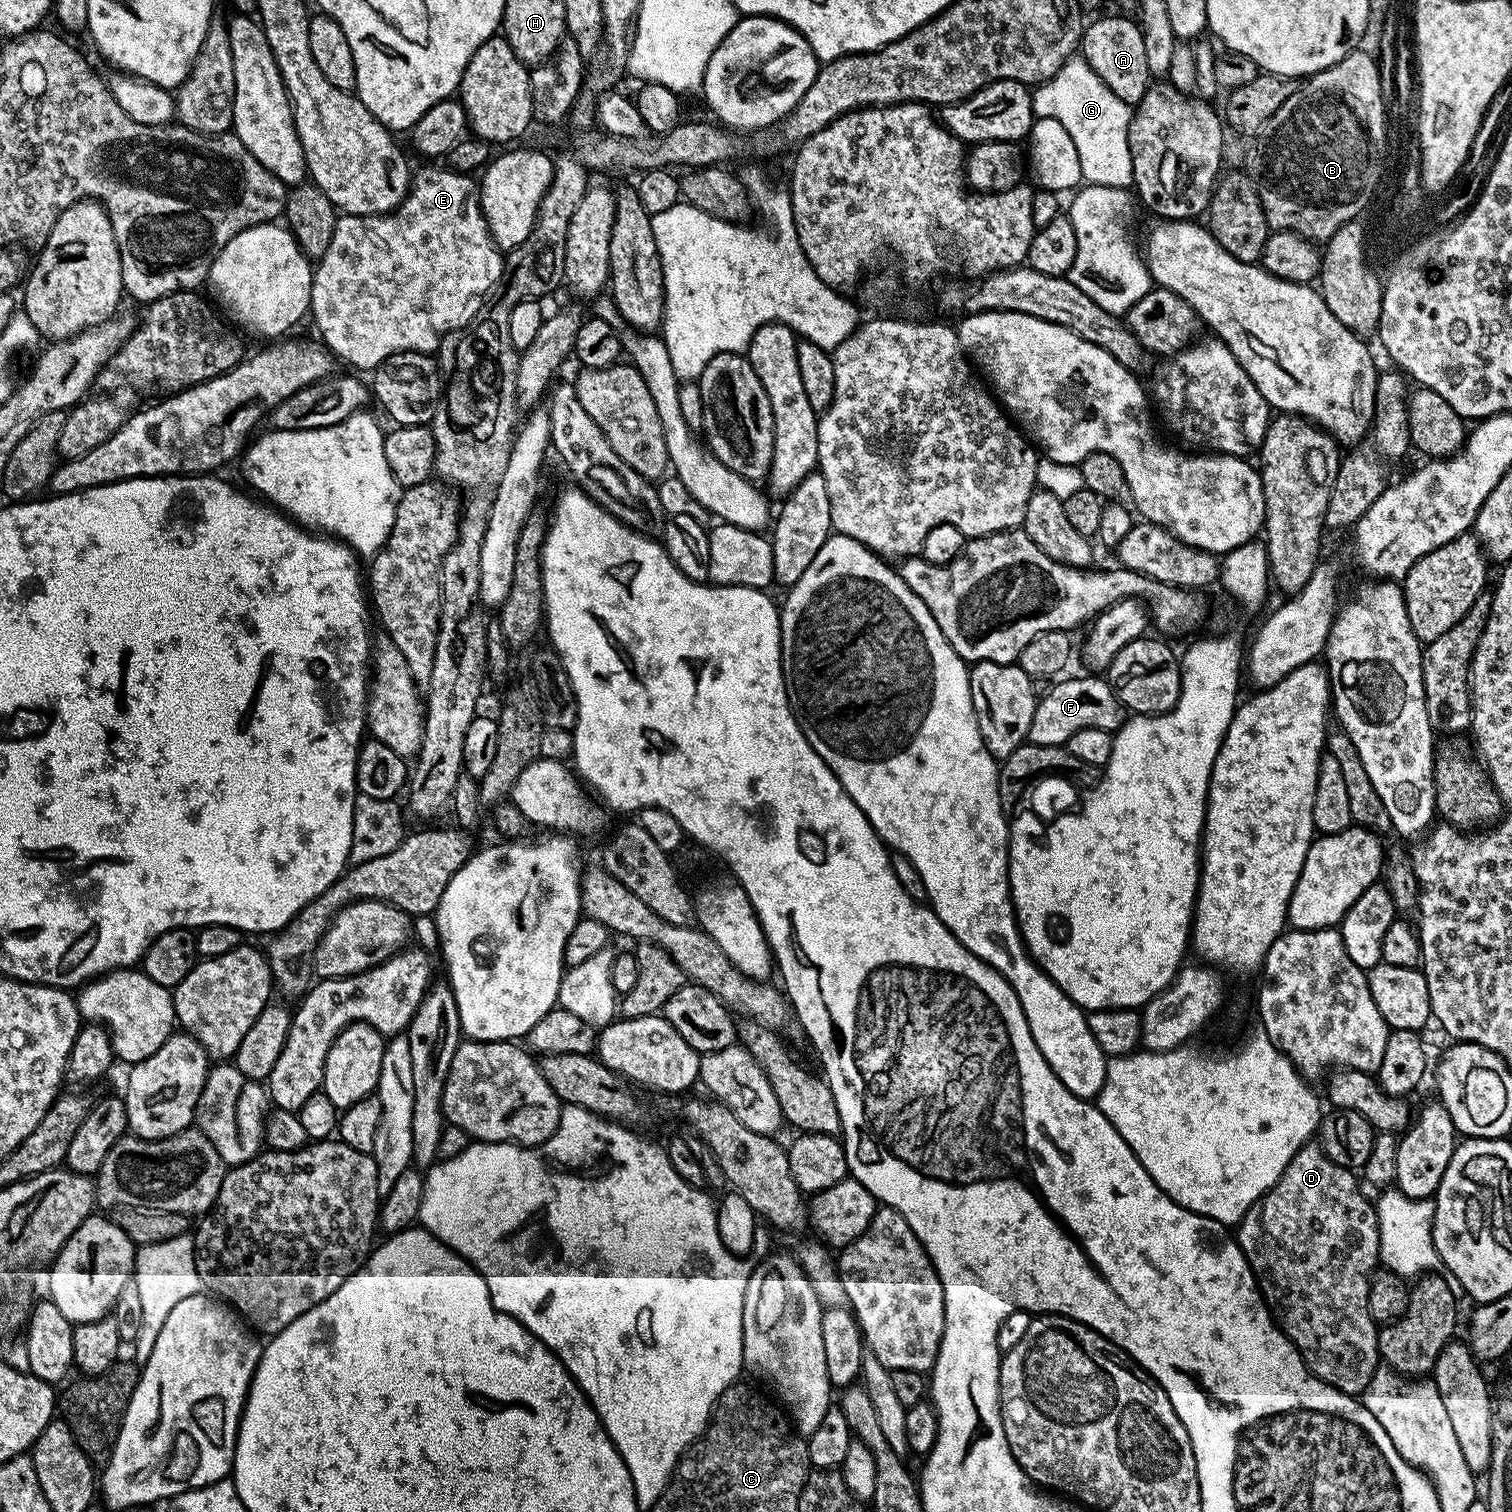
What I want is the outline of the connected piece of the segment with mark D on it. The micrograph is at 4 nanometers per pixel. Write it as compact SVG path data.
M1301 1143L1298 1154L1290 1158L1284 1173L1278 1178L1278 1182L1270 1189L1265 1196L1261 1196L1250 1206L1250 1210L1241 1218L1238 1227L1234 1232L1234 1239L1239 1244L1246 1262L1252 1267L1260 1286L1260 1295L1264 1297L1264 1303L1268 1305L1273 1317L1278 1321L1280 1329L1287 1334L1290 1342L1300 1352L1300 1357L1306 1362L1306 1366L1322 1382L1342 1390L1347 1396L1359 1397L1367 1390L1367 1384L1371 1376L1375 1374L1378 1365L1381 1363L1380 1347L1378 1346L1378 1324L1372 1319L1371 1310L1368 1308L1368 1287L1370 1277L1377 1271L1380 1260L1379 1222L1376 1218L1376 1209L1373 1201L1364 1197L1360 1189L1361 1181L1356 1181L1357 1173L1351 1168L1338 1166L1338 1162L1331 1160L1319 1143Z

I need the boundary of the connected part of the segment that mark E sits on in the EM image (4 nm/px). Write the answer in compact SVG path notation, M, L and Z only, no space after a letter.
M447 167L444 168L424 168L420 173L418 171L411 177L411 184L408 190L408 196L405 197L404 201L398 207L393 209L392 212L387 212L384 215L379 216L348 216L341 215L337 219L336 225L334 226L334 238L330 242L330 246L326 250L324 257L318 261L315 265L313 274L312 274L312 303L310 305L310 320L313 320L316 323L316 328L320 331L319 339L323 341L326 345L329 352L332 353L333 357L345 360L348 364L353 364L356 368L368 368L367 370L374 370L379 366L382 361L386 358L390 358L390 354L395 352L427 352L429 354L435 353L437 348L440 345L440 340L444 336L449 335L457 330L459 326L464 326L471 319L472 315L476 312L477 308L480 307L481 301L488 295L489 292L495 287L496 283L499 282L499 279L502 278L503 268L504 268L504 259L505 253L497 249L496 244L492 240L492 235L488 232L488 223L484 217L484 212L480 209L480 189L478 187L477 181L473 179L471 175L465 174L463 172L454 172L449 170Z

